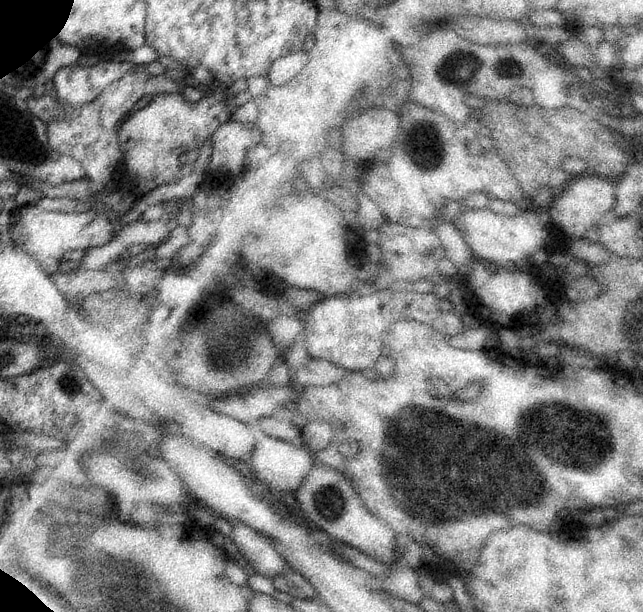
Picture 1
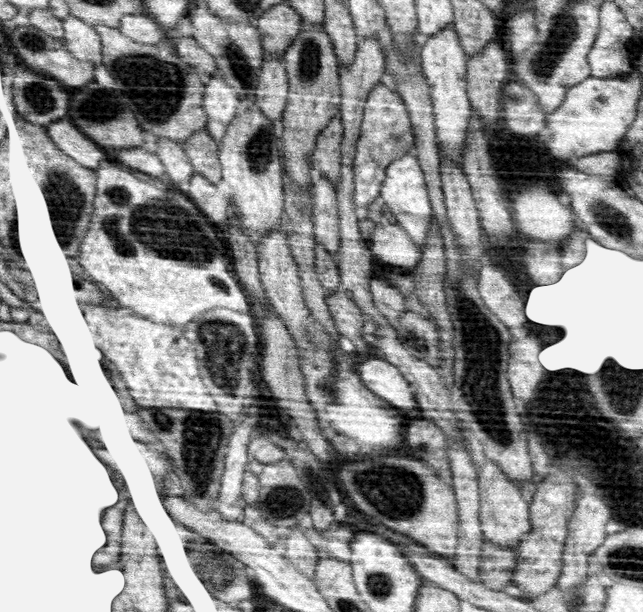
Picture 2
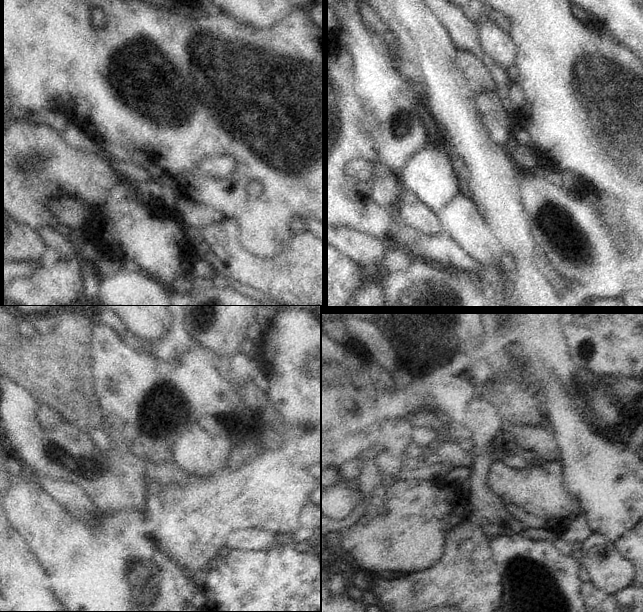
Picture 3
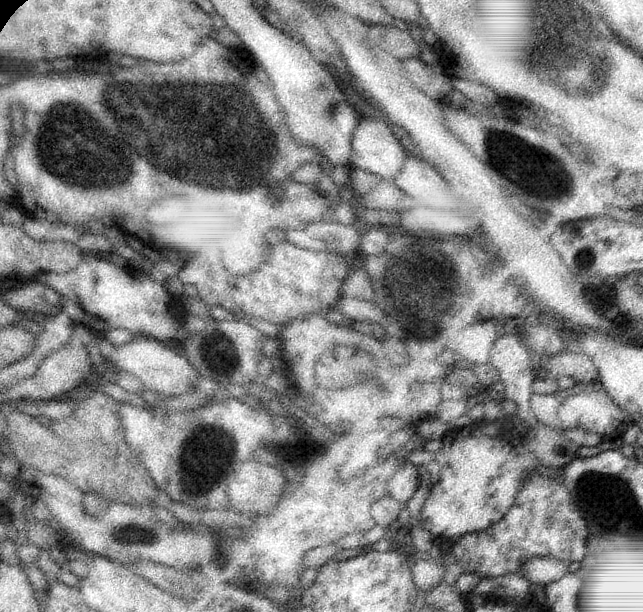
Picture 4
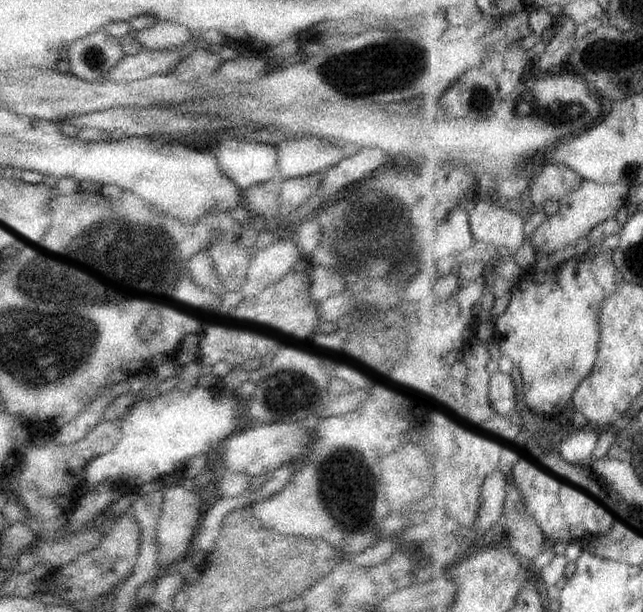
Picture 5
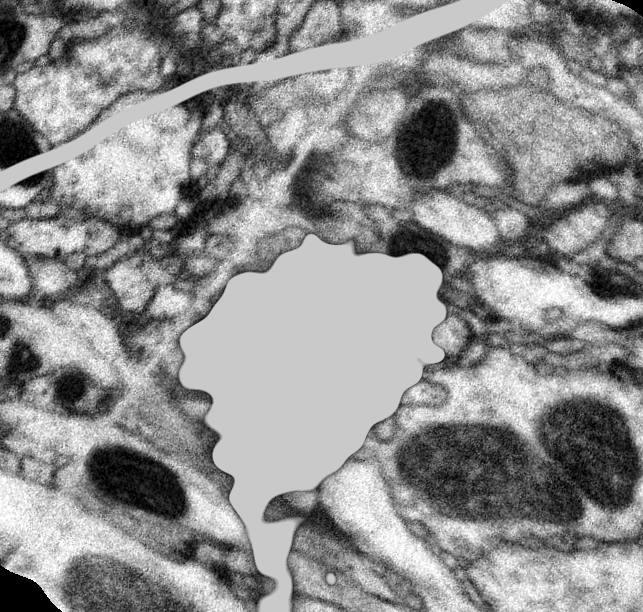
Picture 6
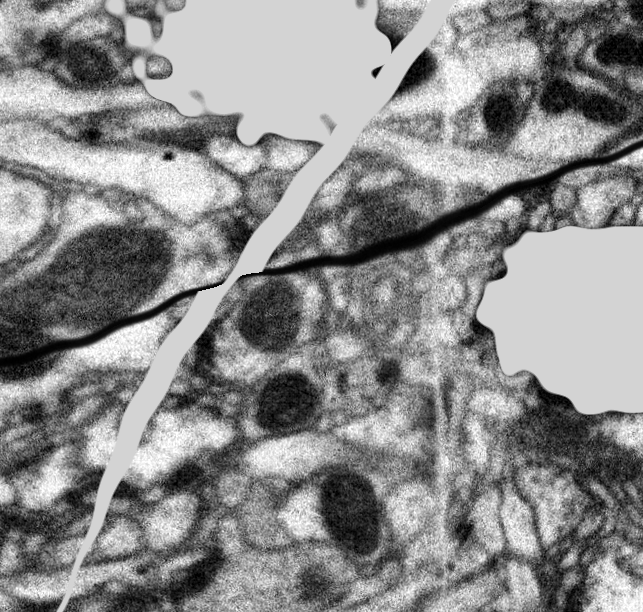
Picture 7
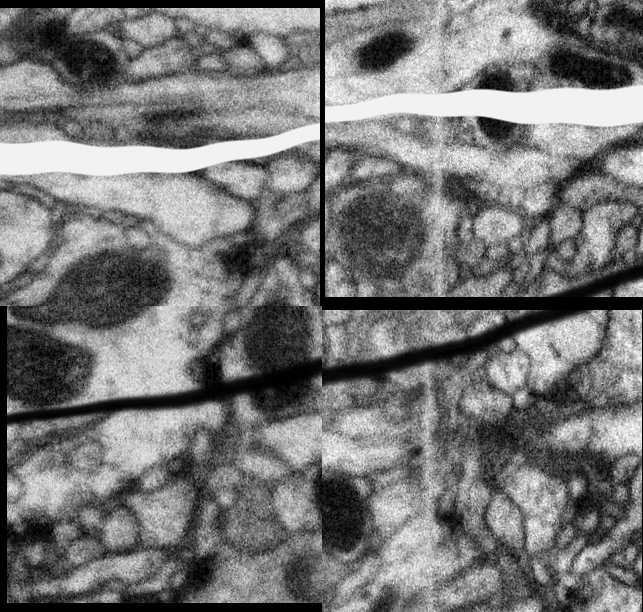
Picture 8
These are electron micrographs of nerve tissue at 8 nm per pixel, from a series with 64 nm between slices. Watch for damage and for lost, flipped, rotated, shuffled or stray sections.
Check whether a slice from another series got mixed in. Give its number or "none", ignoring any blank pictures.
2

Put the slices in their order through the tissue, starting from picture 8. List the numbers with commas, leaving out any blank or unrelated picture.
8, 7, 6, 5, 4, 3, 1

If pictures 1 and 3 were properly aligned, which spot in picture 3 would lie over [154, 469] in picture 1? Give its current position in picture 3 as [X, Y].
[547, 226]

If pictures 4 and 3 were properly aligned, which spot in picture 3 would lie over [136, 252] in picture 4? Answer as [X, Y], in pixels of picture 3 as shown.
[166, 194]

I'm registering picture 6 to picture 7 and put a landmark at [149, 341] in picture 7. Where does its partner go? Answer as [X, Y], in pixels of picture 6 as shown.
[484, 368]

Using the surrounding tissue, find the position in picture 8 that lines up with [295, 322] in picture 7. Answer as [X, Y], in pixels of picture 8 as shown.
[302, 351]

